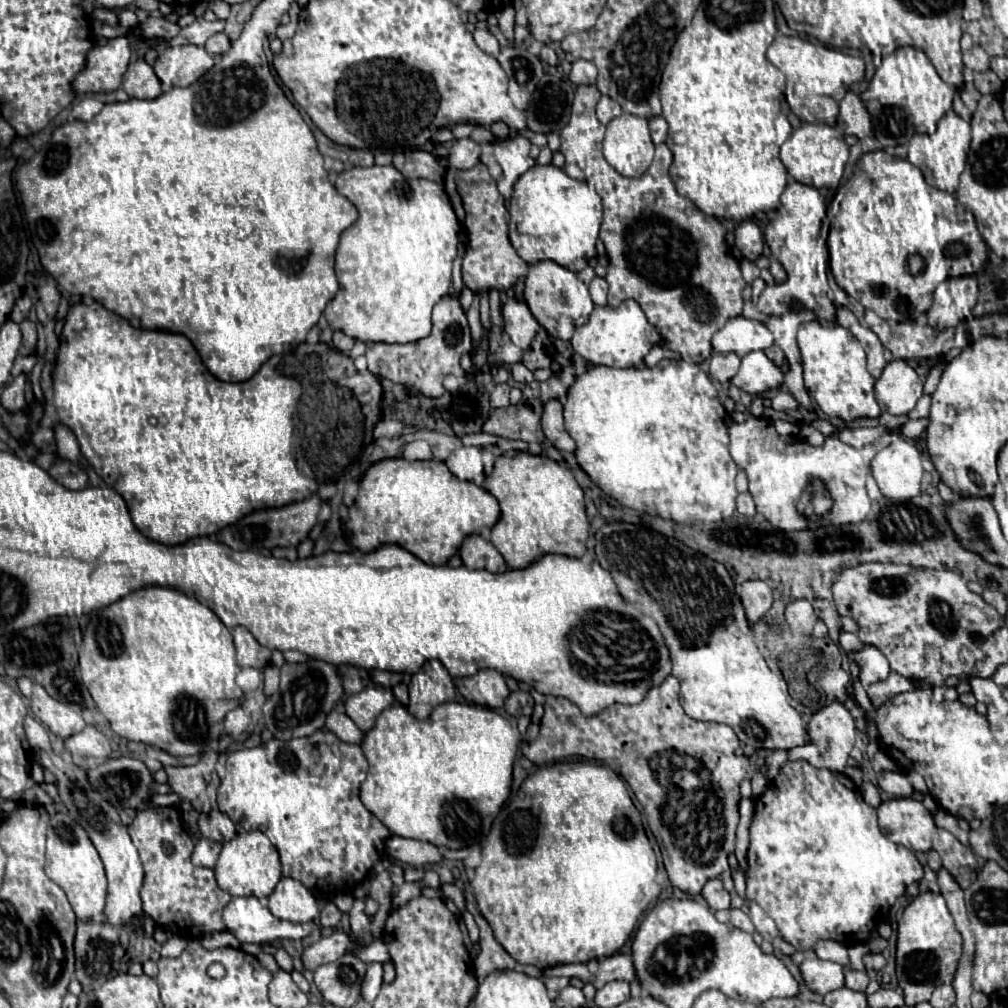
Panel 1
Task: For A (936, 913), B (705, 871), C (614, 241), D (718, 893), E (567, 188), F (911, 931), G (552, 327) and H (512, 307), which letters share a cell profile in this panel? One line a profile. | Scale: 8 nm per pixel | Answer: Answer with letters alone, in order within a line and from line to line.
A F
B
C
D
E
G
H

